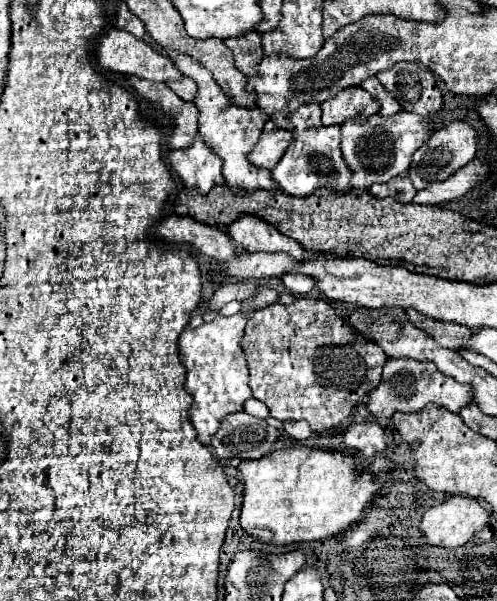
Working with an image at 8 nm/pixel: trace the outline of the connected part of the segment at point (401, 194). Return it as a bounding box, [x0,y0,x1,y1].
[369,176,415,204]

